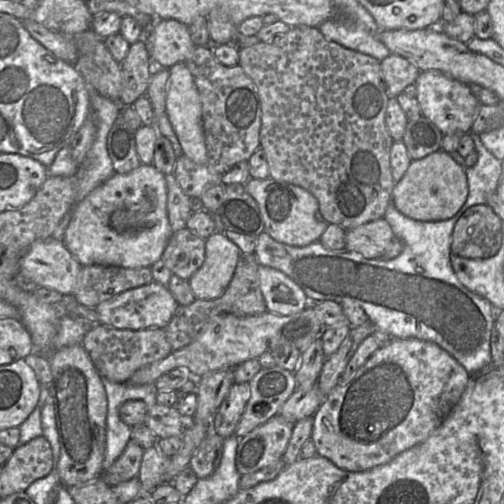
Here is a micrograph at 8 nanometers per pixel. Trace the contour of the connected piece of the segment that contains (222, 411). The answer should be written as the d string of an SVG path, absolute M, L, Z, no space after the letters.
M234 383L214 416L211 430L223 439L235 434L249 398L249 383Z

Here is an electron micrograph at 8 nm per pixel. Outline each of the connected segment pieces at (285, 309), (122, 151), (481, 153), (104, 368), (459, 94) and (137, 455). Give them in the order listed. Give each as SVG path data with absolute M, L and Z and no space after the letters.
M260 265L258 277L267 311L289 316L301 312L309 304L302 288L283 272Z
M119 116L107 136L107 150L115 173L127 174L140 164L136 150L135 131Z
M479 135L472 136L478 161L474 166L465 169L470 199L460 209L461 213L474 205L486 204L488 197L496 192L503 180L502 162L486 149Z
M102 324L88 330L82 345L100 375L114 383L127 383L134 372L172 352L164 329L126 330Z
M436 70L421 71L415 81L422 116L433 122L443 135L471 131L481 103L473 95L469 85Z
M130 439L125 450L113 465L101 475L101 479L110 487L128 481L139 474L144 449L133 439Z

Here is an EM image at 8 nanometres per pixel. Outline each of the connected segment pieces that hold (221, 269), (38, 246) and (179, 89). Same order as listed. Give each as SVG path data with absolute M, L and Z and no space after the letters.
M215 232L205 242L205 261L188 280L196 299L213 300L224 294L233 278L240 249L223 233Z
M52 237L34 243L19 264L19 273L38 288L73 295L82 265L64 243Z
M178 63L171 66L169 73L169 87L166 97L165 113L177 135L182 148L182 154L197 164L207 164L202 105L193 76L186 63Z

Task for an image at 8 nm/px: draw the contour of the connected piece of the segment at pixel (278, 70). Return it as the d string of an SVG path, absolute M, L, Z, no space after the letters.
M297 26L288 32L275 36L272 40L259 41L253 46L240 49L239 66L250 77L257 88L261 103L260 148L266 154L269 166L269 178L299 186L317 199L319 211L328 224L336 224L345 230L356 228L370 221L384 217L387 206L391 203L395 182L390 167L390 151L394 143L386 123L385 115L389 97L381 73L380 61L370 55L349 49L327 40L318 27Z

